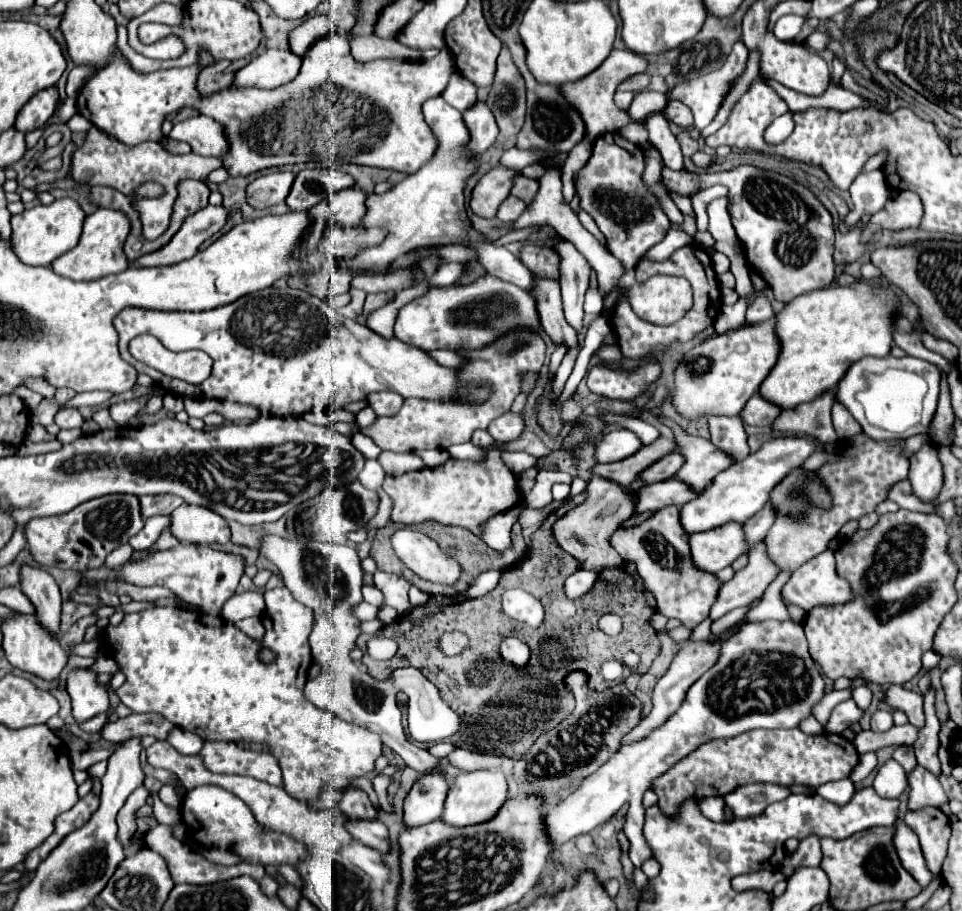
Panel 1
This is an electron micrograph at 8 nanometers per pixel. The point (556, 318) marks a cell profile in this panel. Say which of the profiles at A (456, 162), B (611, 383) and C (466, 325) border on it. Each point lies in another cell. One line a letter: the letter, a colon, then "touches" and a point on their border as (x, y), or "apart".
A: touches (533, 282)
B: apart
C: touches (537, 311)

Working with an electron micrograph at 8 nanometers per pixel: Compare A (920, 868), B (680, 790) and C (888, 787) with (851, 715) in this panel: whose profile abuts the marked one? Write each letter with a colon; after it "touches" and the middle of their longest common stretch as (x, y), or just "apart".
A: apart
B: touches (833, 733)
C: apart

